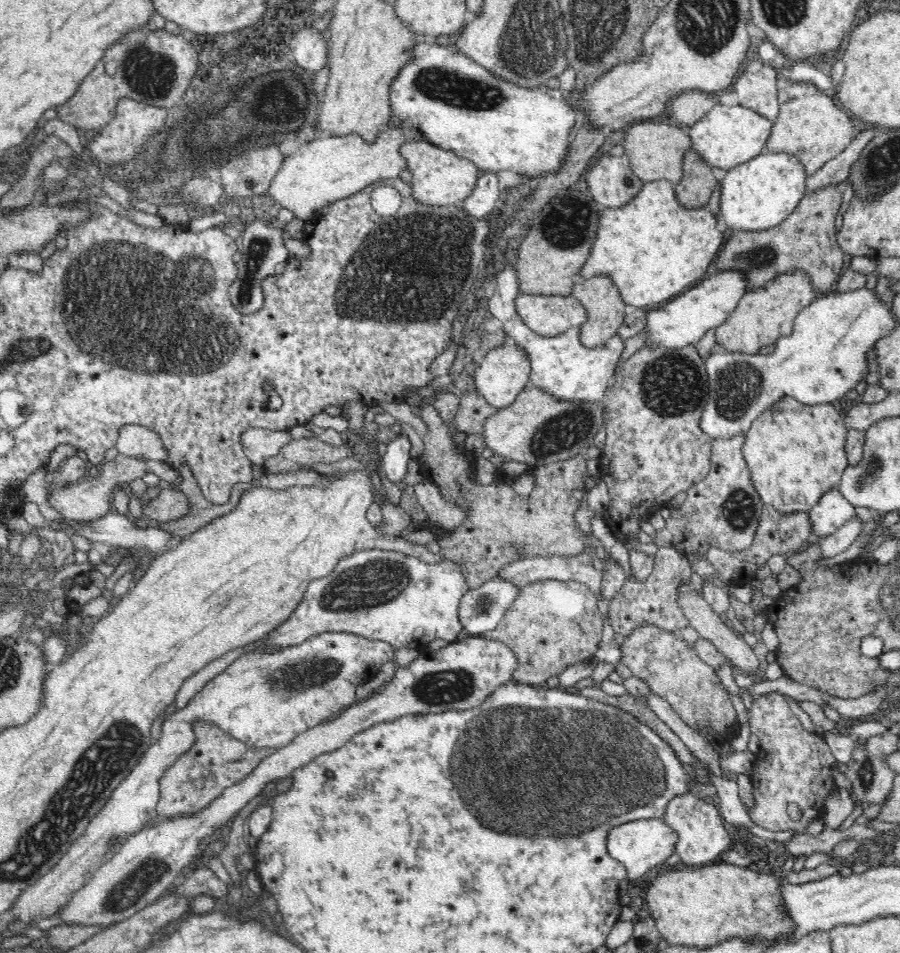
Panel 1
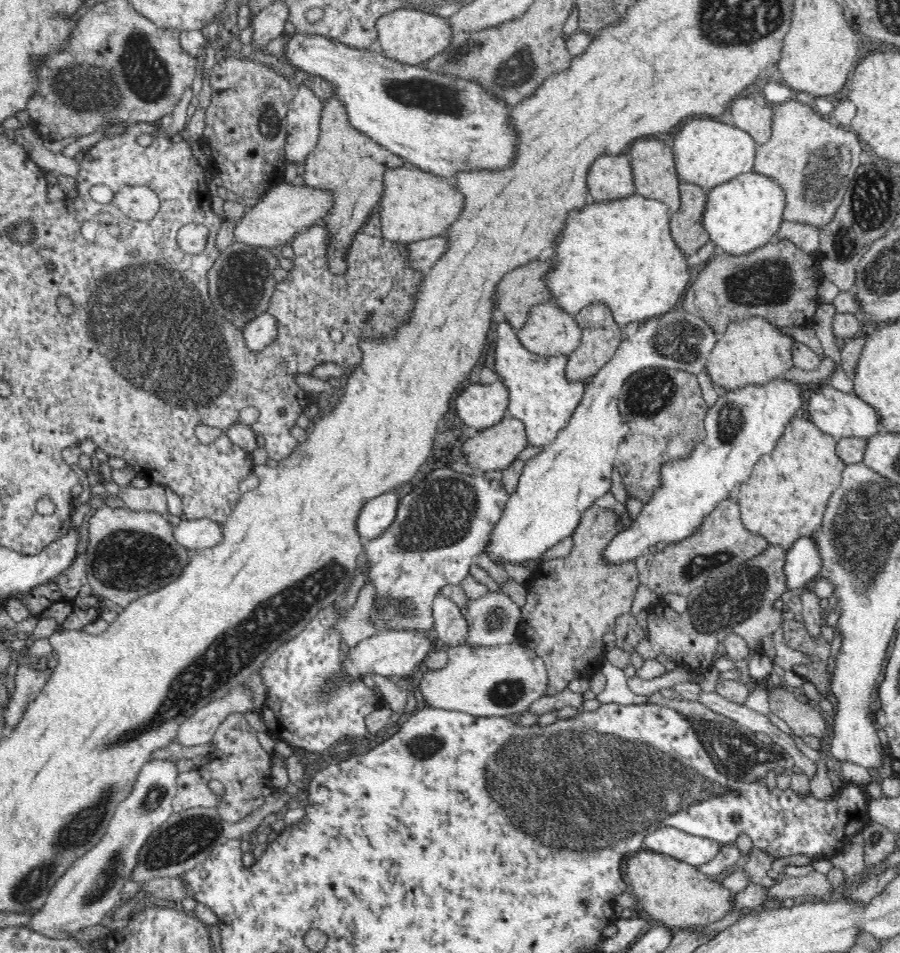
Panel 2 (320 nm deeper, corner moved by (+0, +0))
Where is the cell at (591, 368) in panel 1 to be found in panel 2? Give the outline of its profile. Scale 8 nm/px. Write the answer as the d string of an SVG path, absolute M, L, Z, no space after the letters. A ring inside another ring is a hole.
M505 320L497 324L496 330L495 373L508 389L507 416L524 423L529 446L547 447L572 419L584 396L586 382L570 382L566 378L568 356L546 356L526 350L518 340L517 331Z

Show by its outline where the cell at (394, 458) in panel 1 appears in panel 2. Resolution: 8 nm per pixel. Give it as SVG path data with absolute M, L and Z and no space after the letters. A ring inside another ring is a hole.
M395 491L371 498L362 507L357 518L357 531L362 541L378 538L394 522L398 510L398 497Z

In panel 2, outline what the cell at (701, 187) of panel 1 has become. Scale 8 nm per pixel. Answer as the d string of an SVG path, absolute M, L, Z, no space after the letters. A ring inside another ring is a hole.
M682 182L679 186L681 205L679 210L672 214L669 222L671 237L678 245L678 248L683 252L683 255L690 261L696 258L696 252L706 244L709 240L708 233L702 224L702 216L706 210L707 191L701 186Z

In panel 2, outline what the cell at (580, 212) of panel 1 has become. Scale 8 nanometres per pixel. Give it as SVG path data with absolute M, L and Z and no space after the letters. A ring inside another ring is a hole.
M536 260L505 274L497 284L494 307L502 309L502 316L516 331L526 324L528 314L537 304L552 300L545 274L551 269L550 262L538 263Z

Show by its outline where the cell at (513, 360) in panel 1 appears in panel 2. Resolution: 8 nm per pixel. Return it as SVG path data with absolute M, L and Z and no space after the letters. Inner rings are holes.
M501 378L493 384L468 385L455 400L463 425L476 431L498 425L508 415L509 394Z

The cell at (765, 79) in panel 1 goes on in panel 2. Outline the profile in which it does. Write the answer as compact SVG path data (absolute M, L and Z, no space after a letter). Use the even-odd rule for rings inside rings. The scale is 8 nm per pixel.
M738 97L733 100L730 110L734 126L747 132L757 145L768 142L773 125L771 107L761 106L751 97Z

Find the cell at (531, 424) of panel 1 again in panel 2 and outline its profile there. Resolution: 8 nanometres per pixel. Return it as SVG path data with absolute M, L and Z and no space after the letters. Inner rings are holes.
M506 416L501 422L498 422L498 425L478 431L474 438L466 440L461 453L466 457L466 464L470 468L479 473L487 473L494 470L505 470L528 446L524 423Z

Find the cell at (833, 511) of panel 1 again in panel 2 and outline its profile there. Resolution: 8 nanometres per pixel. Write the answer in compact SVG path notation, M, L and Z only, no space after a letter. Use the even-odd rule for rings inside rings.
M813 536L799 539L786 553L785 585L788 590L804 589L819 574L822 561L818 554L818 543Z

